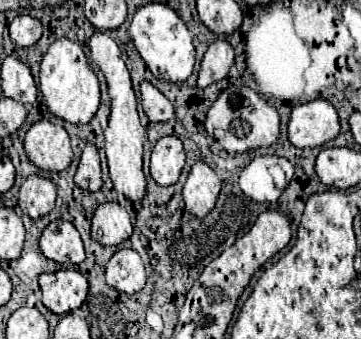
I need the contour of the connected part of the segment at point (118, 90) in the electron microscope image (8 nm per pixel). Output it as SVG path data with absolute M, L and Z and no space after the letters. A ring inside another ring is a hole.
M94 32L92 38L88 40L90 46L90 60L104 72L106 82L108 82L108 92L110 92L110 118L108 118L108 128L104 130L106 136L106 158L108 158L108 168L110 168L110 178L122 196L126 196L132 202L140 202L146 196L146 176L142 172L142 142L146 138L146 130L140 124L138 110L136 110L136 94L130 84L130 72L124 64L122 52L118 44L108 36L106 32Z

